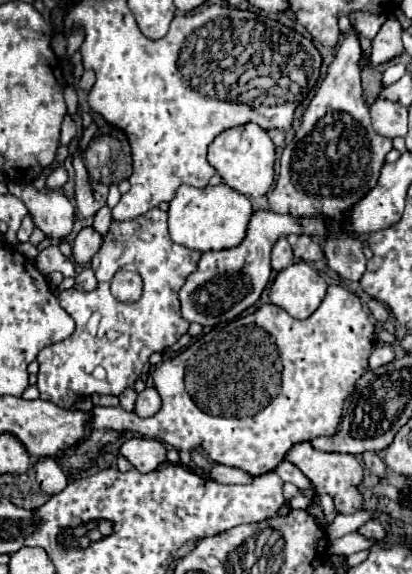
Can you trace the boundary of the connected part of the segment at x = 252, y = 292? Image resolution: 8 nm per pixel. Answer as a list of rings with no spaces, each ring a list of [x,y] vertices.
[[[254,211],[248,223],[246,237],[240,245],[232,249],[206,251],[198,261],[198,269],[186,279],[180,289],[180,315],[190,323],[200,323],[202,327],[214,327],[218,323],[234,321],[240,313],[256,305],[264,287],[268,285],[272,267],[270,251],[278,237],[290,233],[306,233],[324,237],[328,225],[322,219],[294,219],[290,215],[278,215],[274,211]]]

